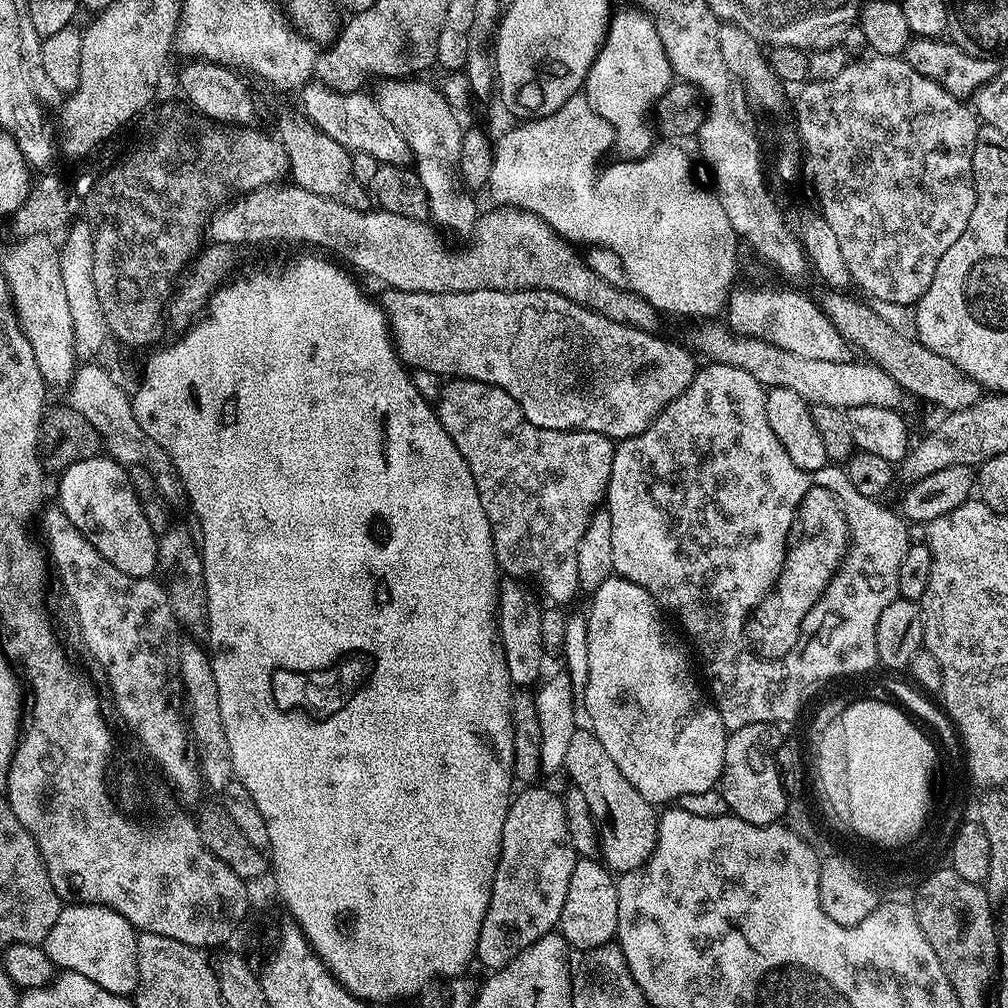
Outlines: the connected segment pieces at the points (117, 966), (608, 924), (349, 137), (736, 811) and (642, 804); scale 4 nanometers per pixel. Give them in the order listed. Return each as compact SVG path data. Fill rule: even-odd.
M68 904L43 942L43 950L59 969L82 974L116 996L133 995L140 984L137 968L138 934L117 911L99 904Z
M577 859L570 874L570 887L566 889L566 902L562 902L562 914L558 925L559 935L568 943L569 949L581 948L587 953L615 941L618 930L617 877L599 859Z
M309 82L299 89L300 108L303 119L322 134L326 134L347 148L349 153L370 154L381 164L407 165L412 160L410 146L406 146L406 140L390 126L390 121L380 113L380 107L376 105L367 91L335 92L319 82Z
M751 724L742 726L737 732L728 733L726 742L726 758L722 766L718 791L726 798L729 813L742 818L748 824L774 824L785 815L788 797L780 782L779 770L776 766L776 752L781 743L781 733L771 724Z
M578 728L570 738L563 771L572 778L573 787L581 790L596 824L600 839L598 856L613 873L623 874L641 868L652 856L658 836L657 809L642 798L638 790L623 778L610 754L591 729Z

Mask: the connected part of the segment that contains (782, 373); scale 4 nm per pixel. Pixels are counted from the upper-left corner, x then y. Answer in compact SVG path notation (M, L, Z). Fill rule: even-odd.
M704 322L696 332L695 351L701 357L717 364L729 364L746 370L765 389L785 388L794 390L809 405L821 404L822 406L834 406L841 410L847 410L854 406L882 406L893 407L892 392L894 385L892 379L881 368L868 362L864 364L851 364L851 359L845 358L838 362L818 362L798 358L796 354L790 354L781 348L775 348L773 344L767 344L761 340L751 338L737 338L723 323Z

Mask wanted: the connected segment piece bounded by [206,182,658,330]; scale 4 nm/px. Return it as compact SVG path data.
M291 182L263 184L260 188L253 188L252 191L237 195L235 198L236 201L233 199L212 213L206 225L206 236L208 232L207 239L211 243L239 246L239 244L264 244L267 240L289 240L292 244L313 244L316 247L313 249L323 250L339 258L345 265L353 269L356 267L357 273L365 272L366 275L381 280L381 285L397 288L399 292L473 292L474 290L518 292L525 288L546 288L550 292L557 292L570 298L575 304L589 308L591 312L602 314L619 324L629 324L632 328L655 329L656 319L658 319L656 309L651 308L641 296L623 287L608 284L592 272L581 254L579 256L575 252L577 249L564 237L553 232L549 224L518 208L496 206L491 209L493 212L488 212L485 216L483 213L470 233L472 241L461 252L451 252L450 249L444 248L443 242L436 237L437 229L423 219L410 220L405 216L379 210L359 212L348 204L340 204L344 202L339 199L319 196Z

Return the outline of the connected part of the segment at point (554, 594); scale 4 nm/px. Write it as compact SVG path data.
M449 379L441 387L434 407L446 434L450 434L454 446L458 446L458 454L462 454L466 466L470 466L478 498L482 498L482 510L486 510L490 522L497 569L505 577L531 582L545 601L568 606L576 592L581 591L578 542L582 542L593 512L605 503L608 495L610 466L616 453L614 441L593 432L536 428L506 390L473 380Z

